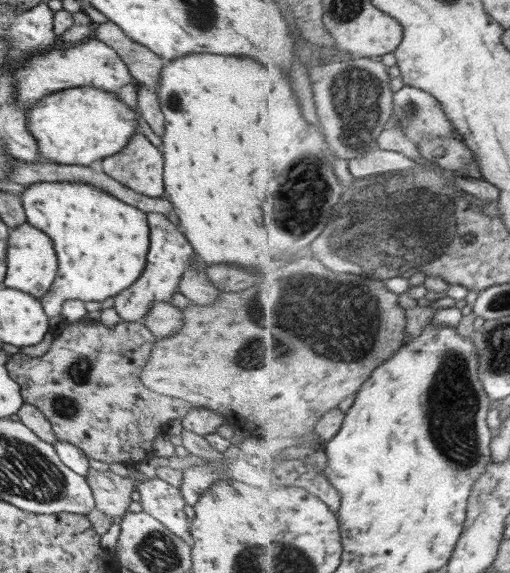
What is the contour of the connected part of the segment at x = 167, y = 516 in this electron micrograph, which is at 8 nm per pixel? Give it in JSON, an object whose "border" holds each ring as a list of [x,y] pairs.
{"border":[[[149,479],[135,484],[141,494],[143,511],[149,513],[169,528],[174,534],[191,543],[189,534],[191,523],[185,515],[186,500],[179,488],[161,479]]]}

